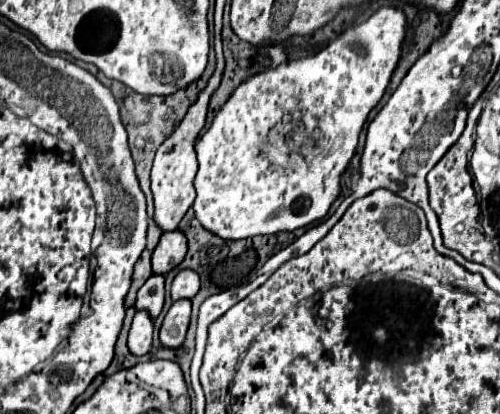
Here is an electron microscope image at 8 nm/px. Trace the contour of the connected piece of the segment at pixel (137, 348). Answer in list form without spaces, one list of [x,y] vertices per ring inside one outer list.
[[[135,313],[129,329],[129,351],[137,357],[149,353],[151,337],[153,337],[153,319],[149,317],[149,313]]]

